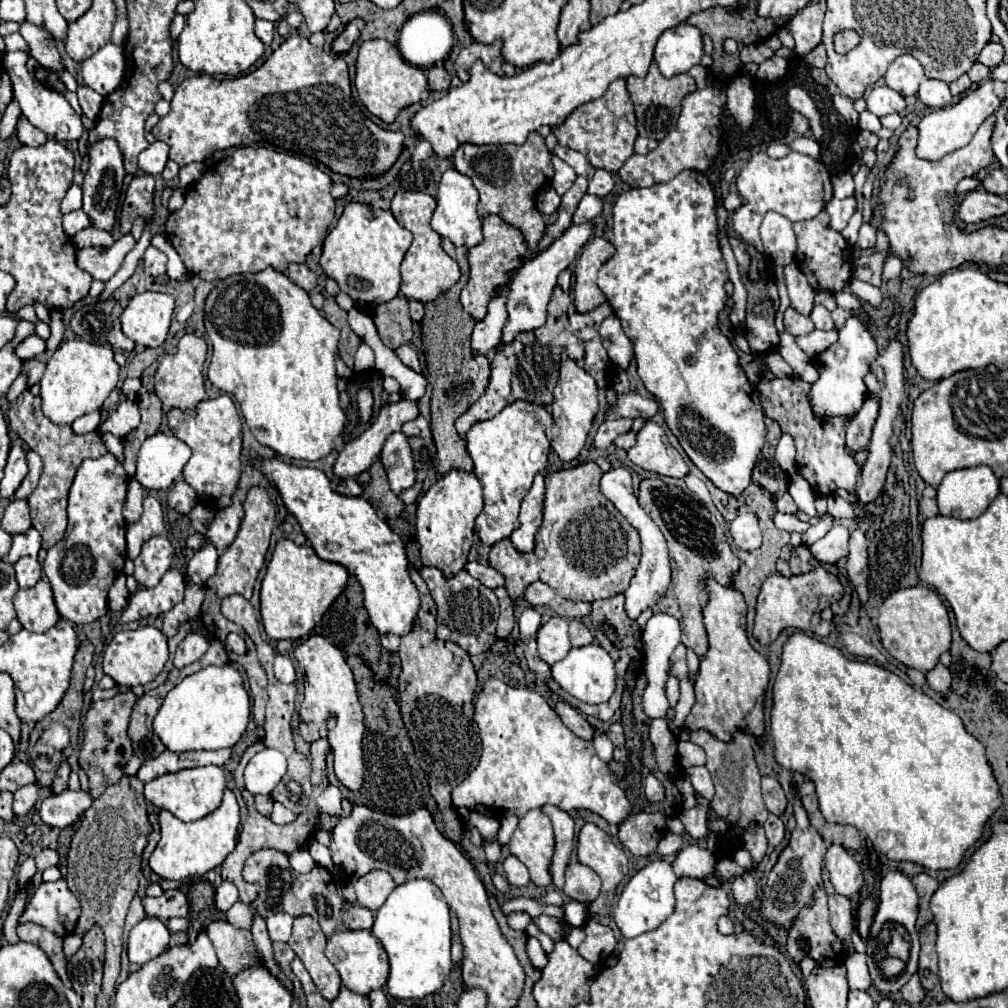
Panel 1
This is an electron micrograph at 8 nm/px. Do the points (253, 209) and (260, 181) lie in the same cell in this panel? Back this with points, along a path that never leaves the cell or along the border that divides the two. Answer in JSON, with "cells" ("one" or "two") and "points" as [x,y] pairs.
{"cells":"one","points":[[255,195]]}

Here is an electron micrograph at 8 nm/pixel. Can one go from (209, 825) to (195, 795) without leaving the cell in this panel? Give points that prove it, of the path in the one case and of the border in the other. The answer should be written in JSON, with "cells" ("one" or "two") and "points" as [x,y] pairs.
{"cells":"two","points":[[175,816],[184,822],[200,820],[200,818],[204,818],[204,816],[207,816],[220,806],[224,792]]}

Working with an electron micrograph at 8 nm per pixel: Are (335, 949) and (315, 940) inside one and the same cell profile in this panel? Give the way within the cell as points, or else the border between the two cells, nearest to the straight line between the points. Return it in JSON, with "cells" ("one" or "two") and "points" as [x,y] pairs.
{"cells":"two","points":[[327,937],[324,954],[336,967],[341,978],[341,985]]}

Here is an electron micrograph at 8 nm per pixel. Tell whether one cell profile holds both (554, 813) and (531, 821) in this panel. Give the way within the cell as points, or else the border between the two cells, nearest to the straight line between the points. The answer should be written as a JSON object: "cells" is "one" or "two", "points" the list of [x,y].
{"cells":"two","points":[[543,808],[544,812],[548,814],[549,819],[552,821],[553,833],[555,838],[554,855],[552,856],[551,864],[549,867],[552,886]]}

